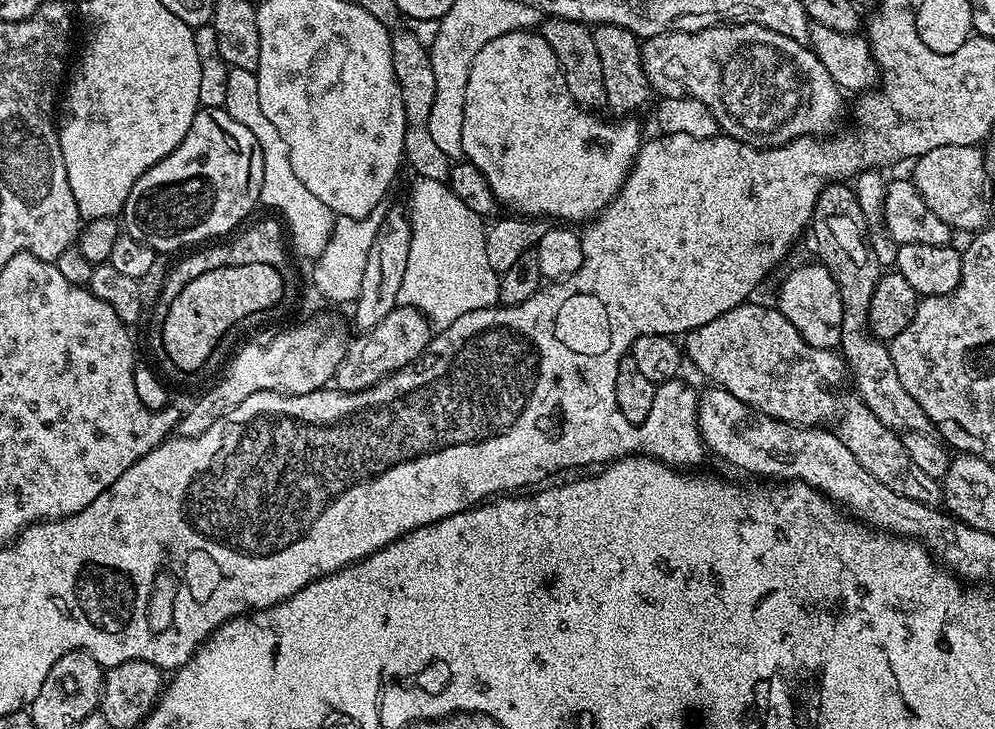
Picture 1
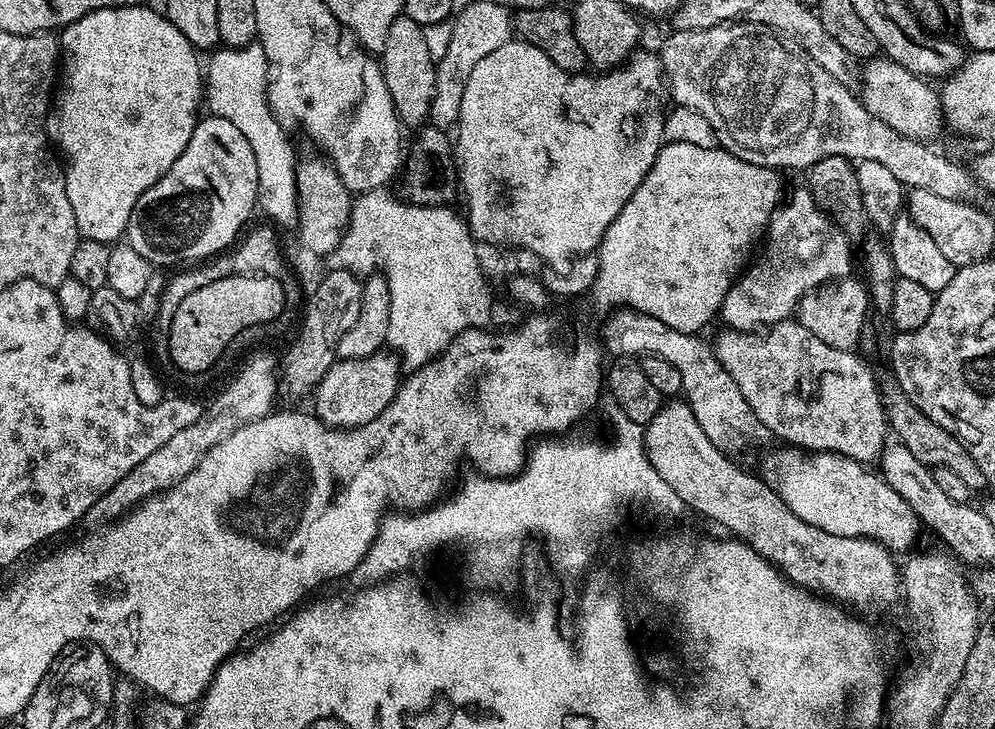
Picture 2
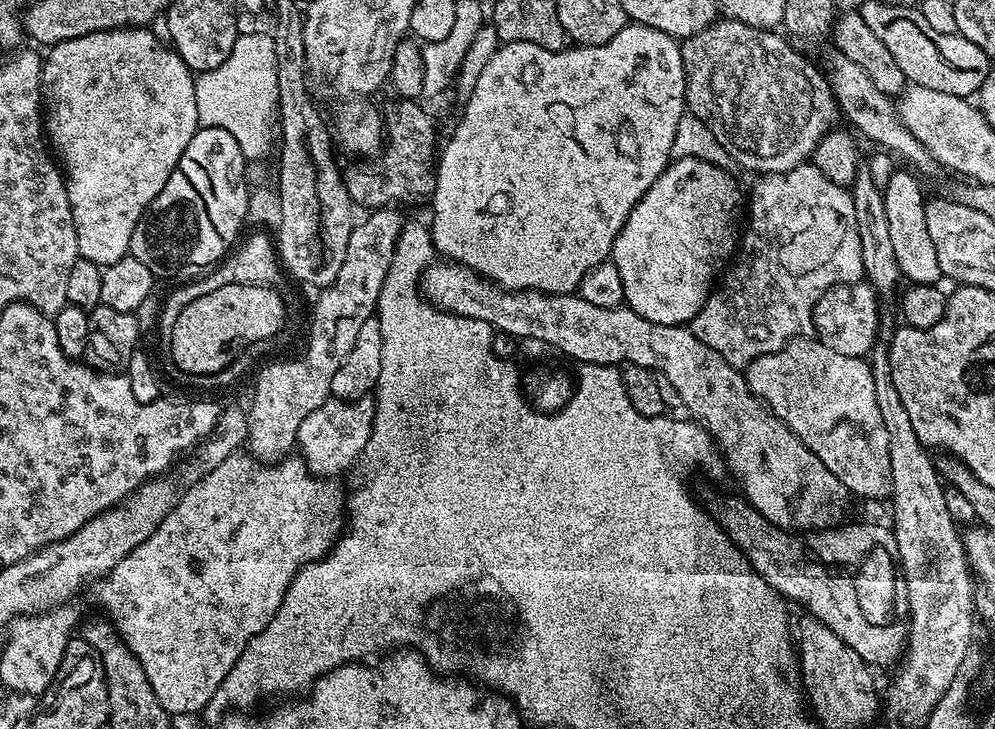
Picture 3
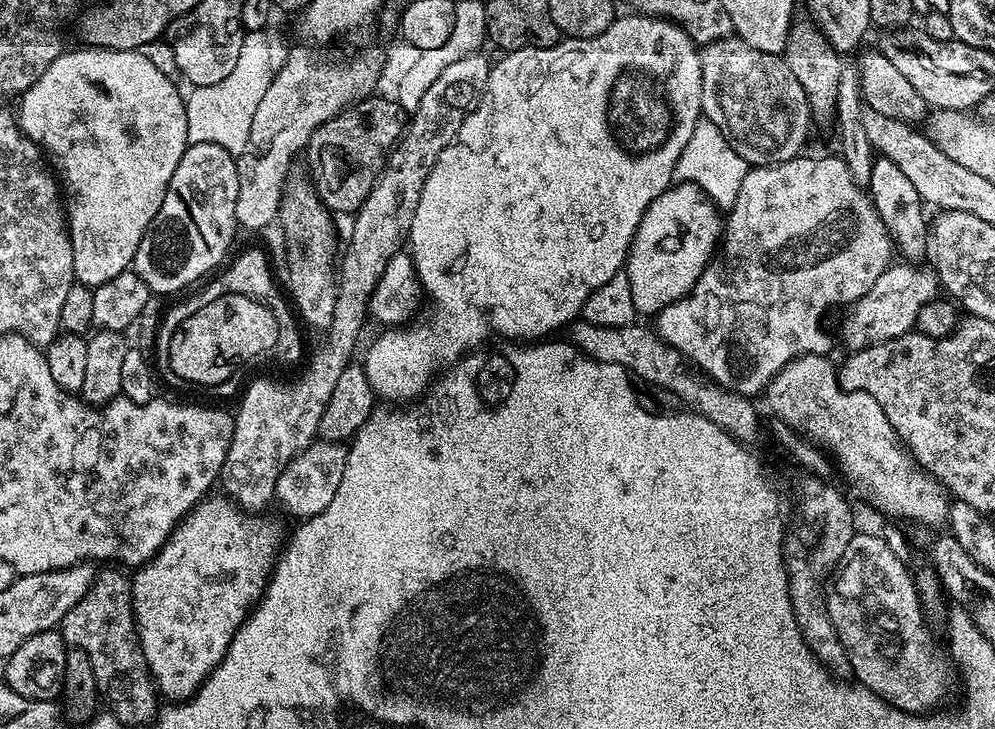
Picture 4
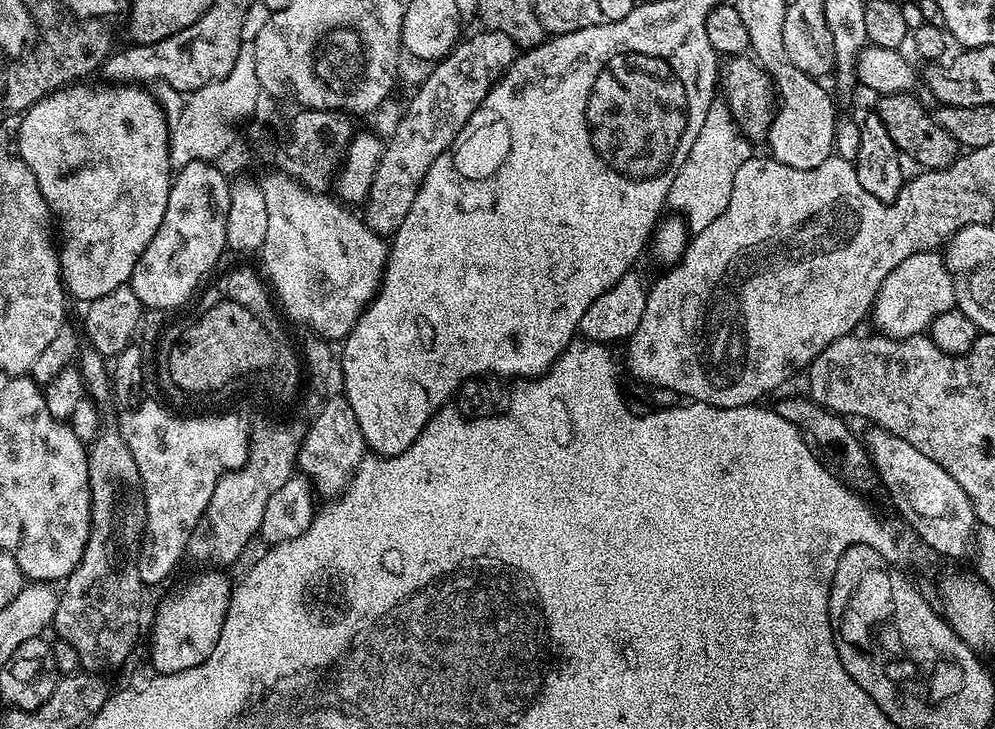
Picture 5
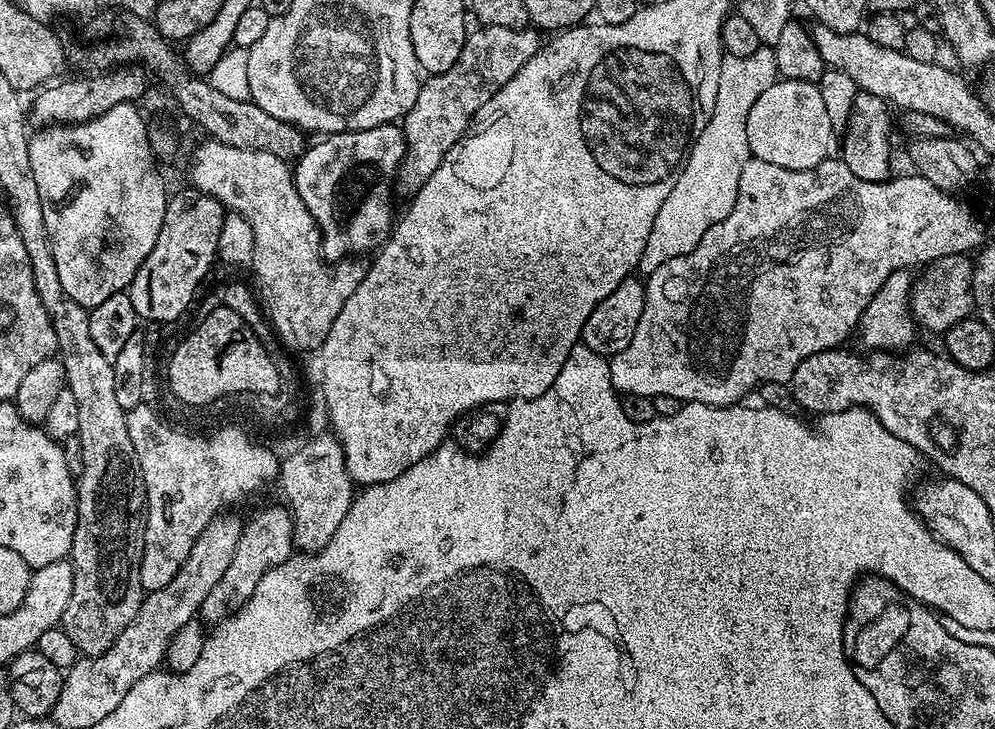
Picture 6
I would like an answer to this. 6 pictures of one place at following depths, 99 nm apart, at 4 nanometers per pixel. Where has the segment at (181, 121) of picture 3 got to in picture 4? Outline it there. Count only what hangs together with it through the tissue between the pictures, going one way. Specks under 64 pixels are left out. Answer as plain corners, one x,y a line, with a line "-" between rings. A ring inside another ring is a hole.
79,47
74,49
73,52
71,50
61,52
54,62
50,62
50,66
46,66
46,74
42,74
42,78
38,78
38,82
34,82
34,86
30,86
24,91
24,95
19,97
18,123
25,136
29,136
35,144
39,144
46,153
51,167
55,169
62,181
63,191
67,195
68,192
72,195
72,201
67,201
66,204
66,215
68,217
70,242
74,250
76,283
94,289
102,286
102,282
110,282
110,278
114,278
117,274
122,274
132,268
132,259
138,250
138,242
142,242
142,234
146,234
154,214
158,214
158,206
162,206
162,198
166,198
170,178
174,178
174,170
178,170
178,162
182,162
182,154
188,148
189,143
186,134
185,97
182,92
180,96
177,82
166,78
150,62
150,58
144,56
140,50
131,52
130,50

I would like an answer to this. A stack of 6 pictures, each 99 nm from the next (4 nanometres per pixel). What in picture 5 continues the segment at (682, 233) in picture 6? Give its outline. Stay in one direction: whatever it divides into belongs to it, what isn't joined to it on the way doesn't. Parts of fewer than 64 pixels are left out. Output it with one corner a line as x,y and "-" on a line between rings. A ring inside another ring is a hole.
713,102
706,114
706,122
702,122
702,130
698,130
698,138
694,138
694,146
690,146
690,154
686,162
682,162
682,170
678,170
678,178
674,178
674,186
670,186
668,195
667,207
682,217
689,233
706,230
706,226
710,226
710,222
714,222
714,218
726,210
730,190
734,190
734,174
738,174
738,166
742,166
742,162
746,162
753,152
753,145
736,125
731,110
723,102

